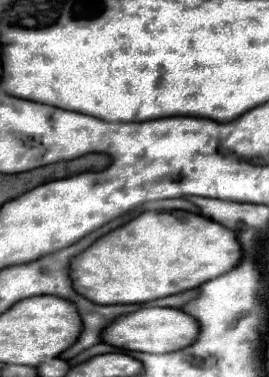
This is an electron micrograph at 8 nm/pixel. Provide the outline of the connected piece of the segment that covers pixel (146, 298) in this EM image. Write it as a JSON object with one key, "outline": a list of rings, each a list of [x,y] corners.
{"outline":[[[184,210],[144,212],[78,254],[70,276],[74,290],[96,304],[144,304],[198,288],[236,268],[240,256],[236,234],[206,216]]]}

